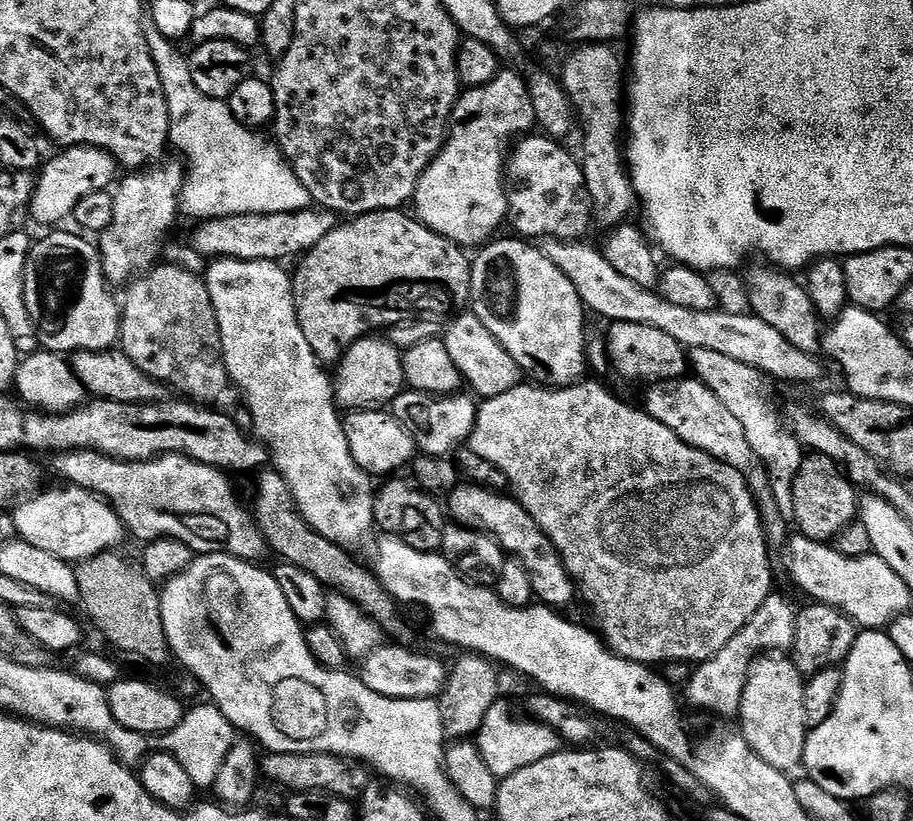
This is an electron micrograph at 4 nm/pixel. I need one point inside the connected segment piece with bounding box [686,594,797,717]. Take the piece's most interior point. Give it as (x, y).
(716, 684)

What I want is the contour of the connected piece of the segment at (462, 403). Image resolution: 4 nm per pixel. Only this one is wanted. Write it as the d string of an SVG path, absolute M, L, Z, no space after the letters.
M405 390L394 398L390 411L392 417L414 438L417 449L426 456L451 457L461 446L469 443L476 425L478 400L475 395L453 394L431 396L429 392Z

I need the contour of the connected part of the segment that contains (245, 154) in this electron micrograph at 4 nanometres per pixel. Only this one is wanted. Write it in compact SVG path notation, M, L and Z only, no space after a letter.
M151 18L144 21L144 33L150 46L150 54L154 58L154 66L158 66L158 78L162 78L162 90L166 94L166 106L170 114L168 138L173 149L180 148L179 155L187 164L184 188L180 191L183 215L194 216L196 221L205 222L234 214L282 214L311 209L314 201L310 190L302 186L302 182L280 153L279 147L275 143L267 144L266 141L259 140L256 137L259 135L253 129L236 121L225 101L210 98L202 94L198 86L194 86L194 74L190 74L188 56L180 53L176 49L179 47L159 32Z

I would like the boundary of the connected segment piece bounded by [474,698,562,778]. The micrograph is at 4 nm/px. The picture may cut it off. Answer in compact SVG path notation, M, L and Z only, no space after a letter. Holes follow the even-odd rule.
M501 698L490 706L486 718L482 718L482 726L474 737L474 743L480 748L482 758L486 758L486 766L498 778L518 774L518 770L526 770L526 766L534 766L534 762L542 762L542 758L550 758L550 754L561 751L562 741L559 734L550 730L550 726L542 726L527 715L515 712ZM520 715L520 716L519 716Z

